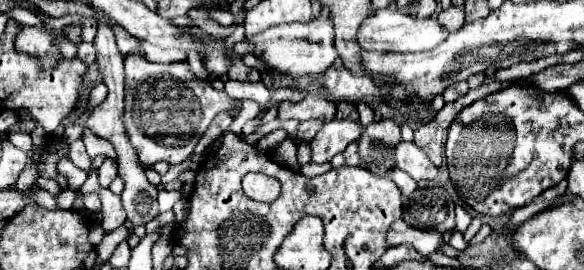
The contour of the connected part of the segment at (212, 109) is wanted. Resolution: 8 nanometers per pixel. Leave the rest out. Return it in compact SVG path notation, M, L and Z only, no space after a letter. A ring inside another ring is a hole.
M129 56L125 60L125 68L127 68L127 74L125 74L125 92L127 92L127 98L137 98L139 94L149 94L149 100L147 102L153 102L149 106L147 104L127 104L125 106L125 114L123 114L123 124L125 124L125 130L127 130L129 142L135 148L135 152L137 152L137 156L139 156L141 162L155 164L159 160L165 160L167 164L179 164L179 162L187 160L193 154L193 148L197 146L197 142L201 140L201 136L209 128L211 120L219 112L227 112L233 118L237 118L239 112L241 112L241 106L243 106L241 100L235 100L235 98L227 96L227 92L213 90L213 86L209 82L199 80L191 72L189 62L151 64L151 62L141 60L137 56ZM163 68L167 68L167 78L163 78L163 74L159 74L159 72L163 72Z

